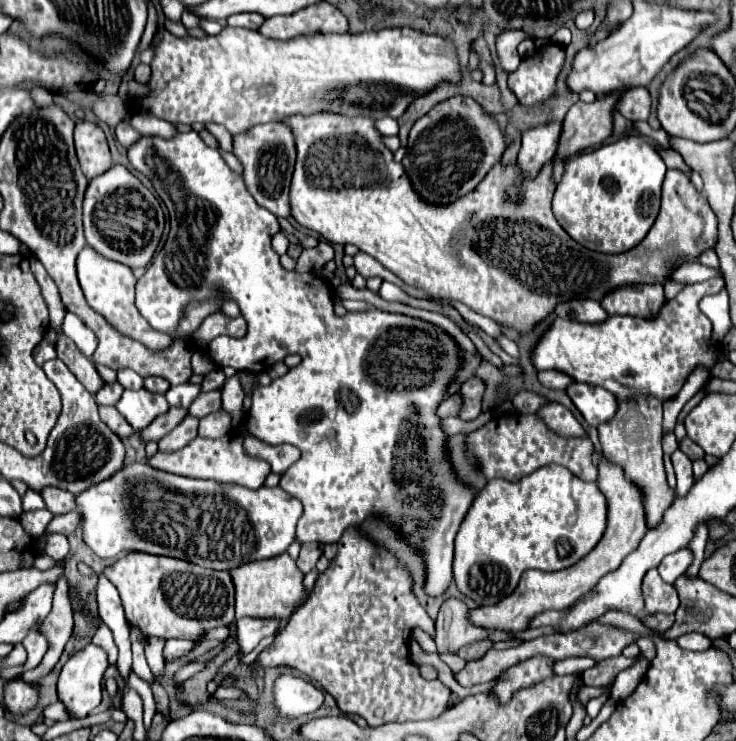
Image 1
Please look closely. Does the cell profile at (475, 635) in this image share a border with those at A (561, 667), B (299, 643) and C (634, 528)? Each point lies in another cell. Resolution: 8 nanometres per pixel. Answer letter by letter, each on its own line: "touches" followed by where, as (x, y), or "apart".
A: apart
B: touches (435, 630)
C: touches (476, 624)

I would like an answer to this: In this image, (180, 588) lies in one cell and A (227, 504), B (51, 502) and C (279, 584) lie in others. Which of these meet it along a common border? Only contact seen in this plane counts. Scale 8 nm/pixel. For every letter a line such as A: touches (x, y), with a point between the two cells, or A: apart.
A: touches (171, 557)
B: apart
C: touches (233, 593)

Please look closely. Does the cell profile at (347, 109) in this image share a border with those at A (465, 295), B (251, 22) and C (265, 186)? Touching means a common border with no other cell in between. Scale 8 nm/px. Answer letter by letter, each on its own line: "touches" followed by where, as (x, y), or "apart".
A: touches (331, 112)
B: touches (241, 27)
C: touches (256, 124)

